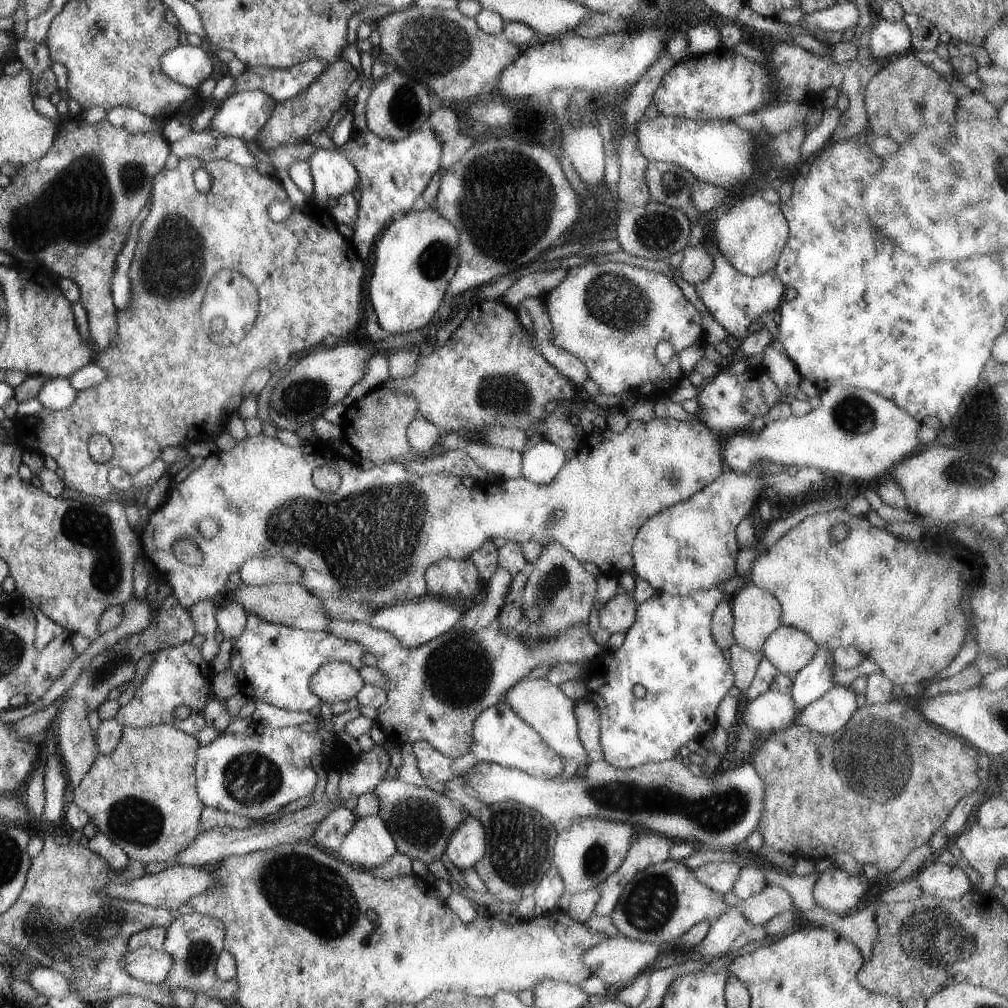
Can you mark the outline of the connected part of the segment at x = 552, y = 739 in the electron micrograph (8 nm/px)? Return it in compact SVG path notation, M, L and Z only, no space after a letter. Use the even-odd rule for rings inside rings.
M526 676L520 679L513 687L510 687L508 692L503 696L502 700L522 719L527 722L538 734L544 739L544 742L555 750L564 761L564 768L560 774L562 778L568 778L576 775L576 770L587 762L590 762L585 748L582 746L578 736L577 722L574 714L575 701L570 699L560 687L548 682L543 678L534 678Z

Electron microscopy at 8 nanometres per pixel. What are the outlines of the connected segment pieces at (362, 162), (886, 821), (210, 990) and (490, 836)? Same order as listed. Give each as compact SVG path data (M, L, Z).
M431 127L418 129L405 139L393 141L369 132L354 132L340 151L354 165L359 179L356 189L360 189L359 213L352 227L351 242L364 260L372 250L372 244L379 238L397 213L411 210L414 200L420 196L432 176L441 168L443 143Z
M897 697L885 703L875 705L865 704L858 707L852 718L834 734L823 735L802 725L792 724L785 729L765 734L763 742L755 750L750 762L754 765L755 771L765 782L765 799L763 800L763 813L761 814L760 829L764 843L782 854L790 854L793 858L821 860L836 855L839 852L847 852L852 855L861 865L871 864L876 866L882 874L888 877L904 862L904 859L919 846L928 843L930 837L939 829L946 818L951 816L951 810L971 792L974 792L980 784L978 779L978 749L968 744L964 739L952 738L952 734L944 734L944 731L928 722L922 714L918 714L914 708L906 705L905 700Z
M202 913L182 914L175 918L166 927L165 941L162 950L173 956L173 968L170 974L166 975L162 986L168 989L182 987L191 990L194 994L202 992L208 998L214 1000L228 1000L232 998L235 990L238 989L236 978L232 980L217 979L215 964L218 955L223 951L225 941L225 926L221 920Z
M506 800L500 804L500 810L492 810L492 822L484 824L484 832L486 832L486 856L483 856L473 868L484 881L487 892L505 903L517 903L524 897L532 895L542 877L553 865L553 846L557 839L554 826L533 808L513 800Z

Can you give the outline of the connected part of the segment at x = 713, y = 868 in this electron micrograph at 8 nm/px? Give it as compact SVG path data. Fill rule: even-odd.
M714 861L696 867L693 871L702 884L725 895L733 888L741 868L736 863Z

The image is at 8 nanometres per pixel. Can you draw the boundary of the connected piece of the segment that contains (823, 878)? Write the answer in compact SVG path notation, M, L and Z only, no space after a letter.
M833 866L818 875L813 897L817 906L837 915L847 915L856 911L867 890L868 879L864 875L852 876Z

